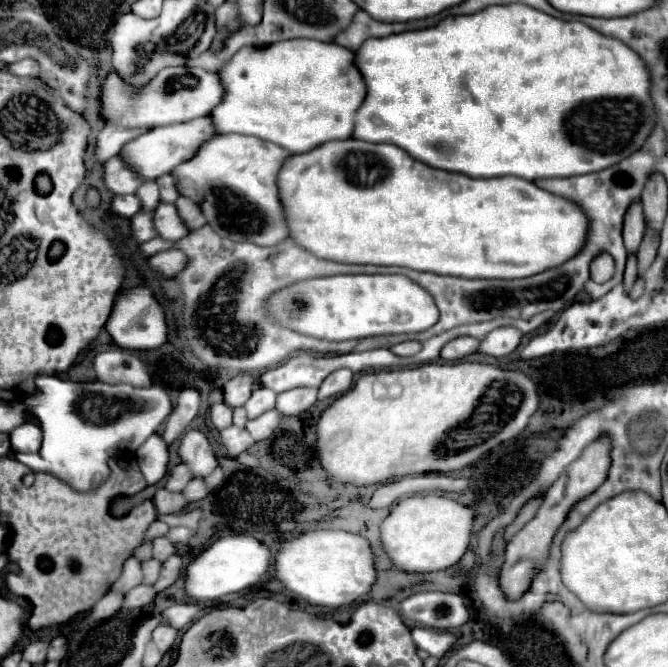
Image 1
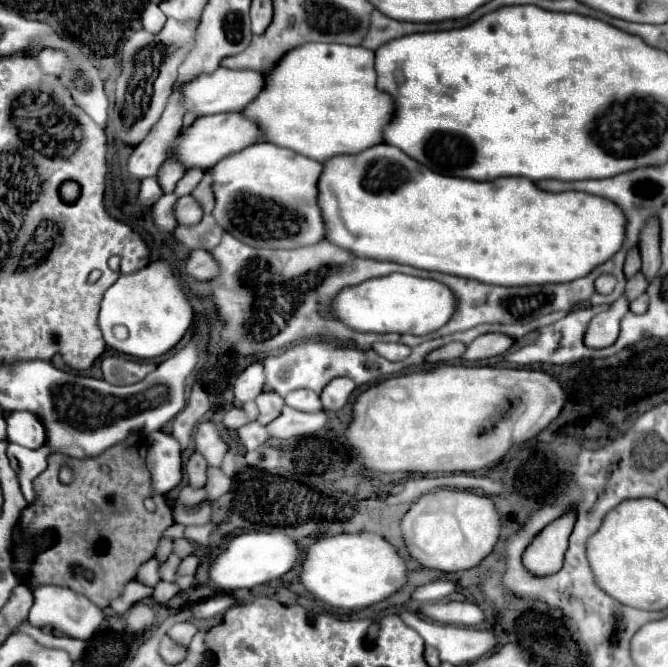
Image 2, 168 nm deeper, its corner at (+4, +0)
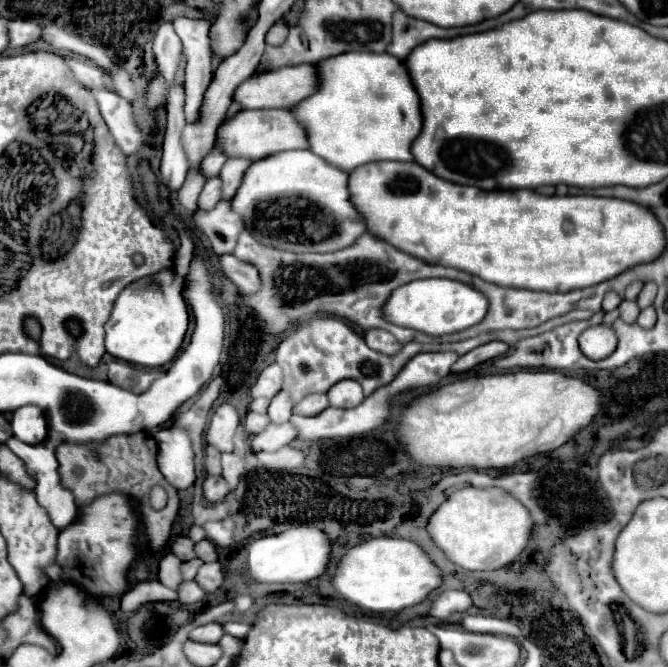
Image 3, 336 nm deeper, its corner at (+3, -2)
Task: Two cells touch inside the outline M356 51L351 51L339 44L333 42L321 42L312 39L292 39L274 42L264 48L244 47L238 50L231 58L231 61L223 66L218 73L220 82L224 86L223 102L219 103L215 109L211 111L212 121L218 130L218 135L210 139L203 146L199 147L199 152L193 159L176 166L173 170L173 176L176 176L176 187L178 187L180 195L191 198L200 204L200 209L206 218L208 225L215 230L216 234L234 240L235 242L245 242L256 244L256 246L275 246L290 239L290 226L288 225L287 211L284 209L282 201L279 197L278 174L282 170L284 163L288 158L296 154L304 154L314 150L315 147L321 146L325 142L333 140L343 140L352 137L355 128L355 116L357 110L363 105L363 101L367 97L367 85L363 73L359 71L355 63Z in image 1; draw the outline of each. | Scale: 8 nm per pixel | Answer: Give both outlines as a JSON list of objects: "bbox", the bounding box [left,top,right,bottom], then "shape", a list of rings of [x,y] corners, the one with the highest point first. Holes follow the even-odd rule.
[{"bbox":[211,39,367,154],"shape":[[[292,39],[264,48],[244,47],[218,73],[224,86],[223,102],[211,111],[220,134],[240,134],[261,138],[296,154],[304,154],[325,142],[352,137],[357,110],[367,97],[363,73],[355,63],[356,51],[333,42]]]},{"bbox":[176,134,293,246],"shape":[[[220,134],[210,139],[193,159],[176,166],[176,187],[180,195],[200,204],[208,225],[216,234],[234,240],[275,246],[290,239],[287,211],[279,197],[278,174],[293,152],[261,138]]]}]

